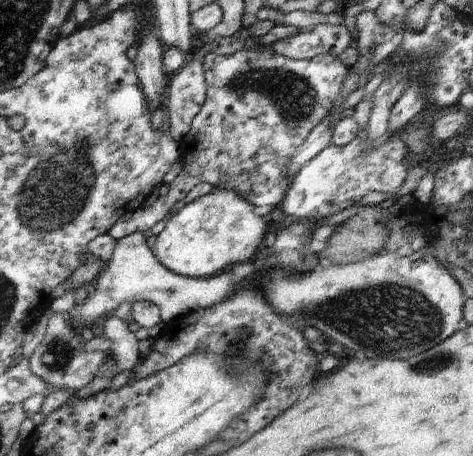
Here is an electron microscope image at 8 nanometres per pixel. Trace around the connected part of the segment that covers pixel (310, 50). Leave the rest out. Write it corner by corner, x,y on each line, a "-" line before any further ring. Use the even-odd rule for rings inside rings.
326,24
306,28
288,39
279,40
272,49
293,59
310,60
320,55
337,56
351,44
353,41
343,24

